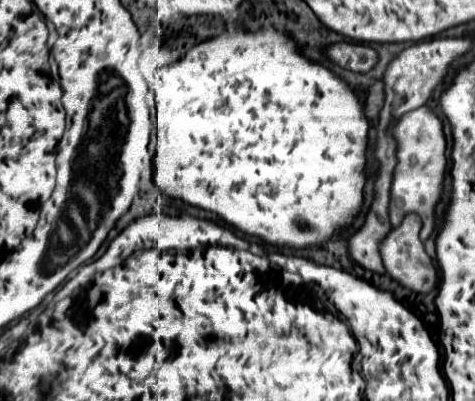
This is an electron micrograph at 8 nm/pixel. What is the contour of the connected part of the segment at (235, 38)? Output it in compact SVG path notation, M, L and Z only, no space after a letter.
M238 25L226 27L220 35L206 39L194 47L190 47L184 57L162 72L162 91L158 95L158 117L156 117L156 157L154 157L154 181L158 189L172 197L180 199L192 207L200 207L204 211L212 211L220 215L226 223L240 229L246 235L254 235L268 245L274 247L290 247L290 249L306 249L306 247L324 247L338 233L348 229L364 203L364 185L368 179L366 173L366 147L368 147L368 129L370 123L364 115L364 105L358 93L340 79L328 67L306 59L300 53L300 47L294 39L282 29L258 29L246 31Z

